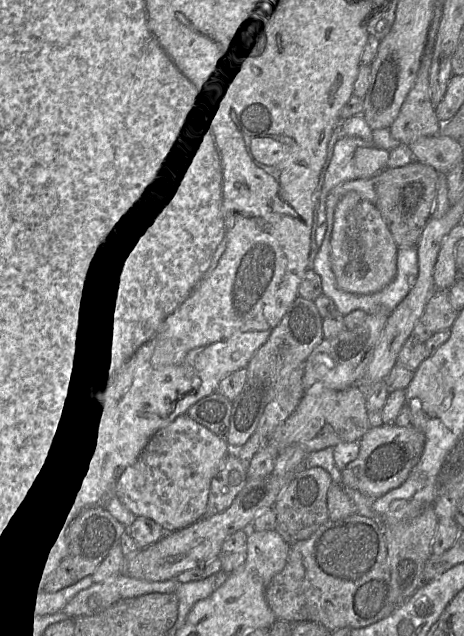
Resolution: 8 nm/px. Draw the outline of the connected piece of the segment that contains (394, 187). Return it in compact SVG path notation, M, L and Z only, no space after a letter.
M419 161L402 167L385 167L375 177L375 207L381 213L398 248L416 247L430 218L437 191L438 172Z

